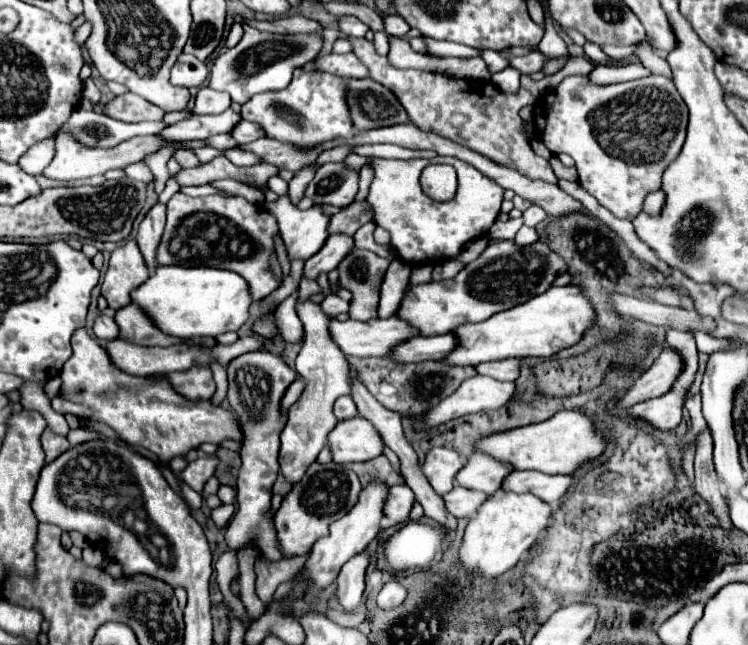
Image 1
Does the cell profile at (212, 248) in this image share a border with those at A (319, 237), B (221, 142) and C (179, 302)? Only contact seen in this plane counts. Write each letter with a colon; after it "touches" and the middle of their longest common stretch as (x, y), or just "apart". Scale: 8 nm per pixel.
A: touches (272, 215)
B: apart
C: touches (215, 268)

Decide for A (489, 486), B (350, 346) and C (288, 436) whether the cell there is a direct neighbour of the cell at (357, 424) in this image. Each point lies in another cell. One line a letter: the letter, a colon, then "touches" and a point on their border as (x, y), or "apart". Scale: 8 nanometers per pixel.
A: apart
B: apart
C: touches (329, 433)

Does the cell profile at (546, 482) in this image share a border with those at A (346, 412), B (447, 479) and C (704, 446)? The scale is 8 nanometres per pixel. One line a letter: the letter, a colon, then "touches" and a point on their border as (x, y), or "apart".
A: apart
B: apart
C: apart

